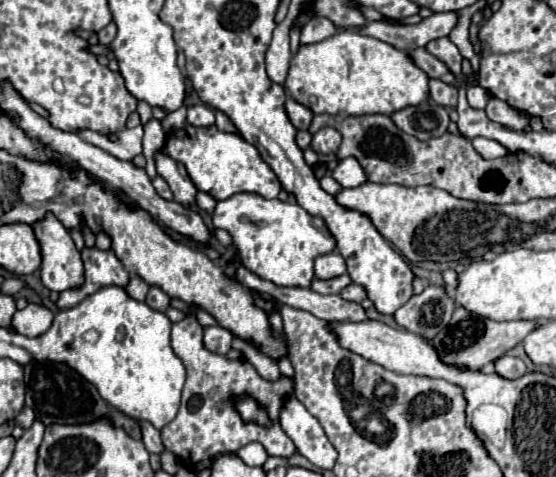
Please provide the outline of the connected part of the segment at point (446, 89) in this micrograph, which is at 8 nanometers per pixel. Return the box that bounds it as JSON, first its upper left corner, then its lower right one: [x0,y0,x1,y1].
[430,79,458,107]

